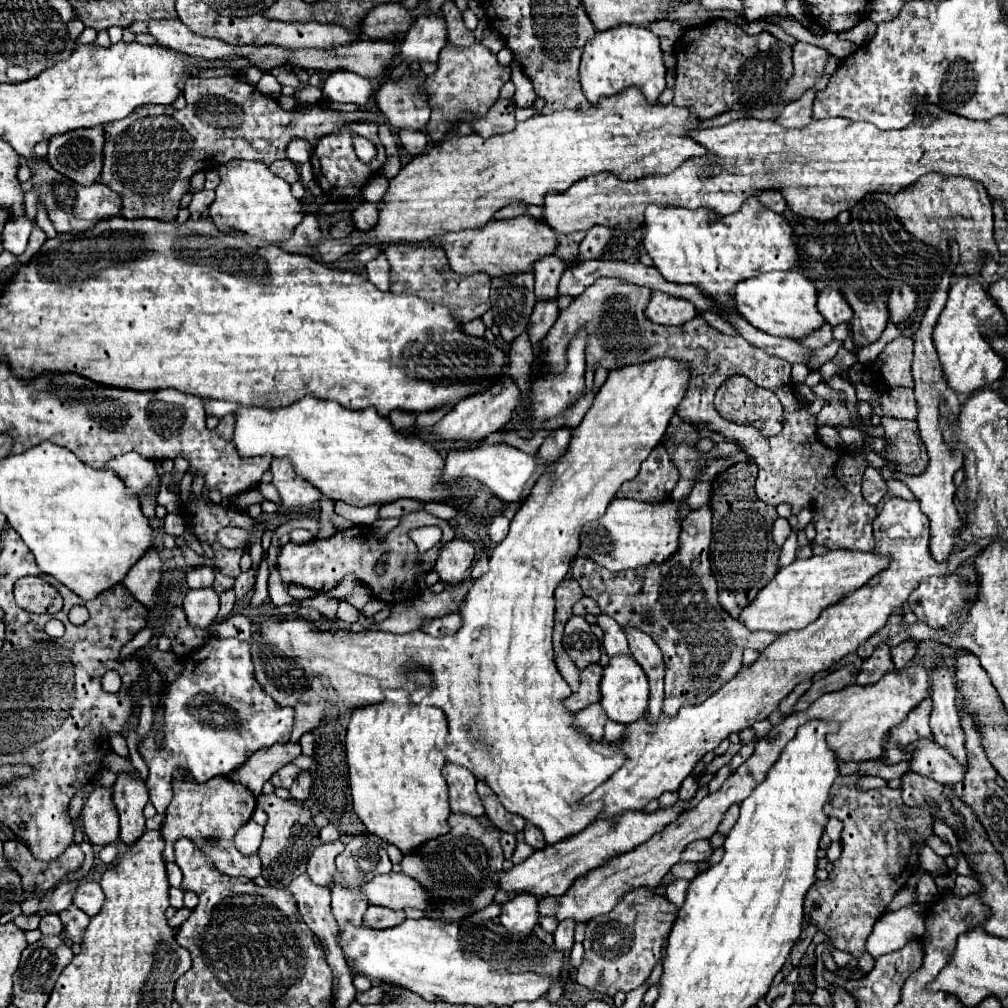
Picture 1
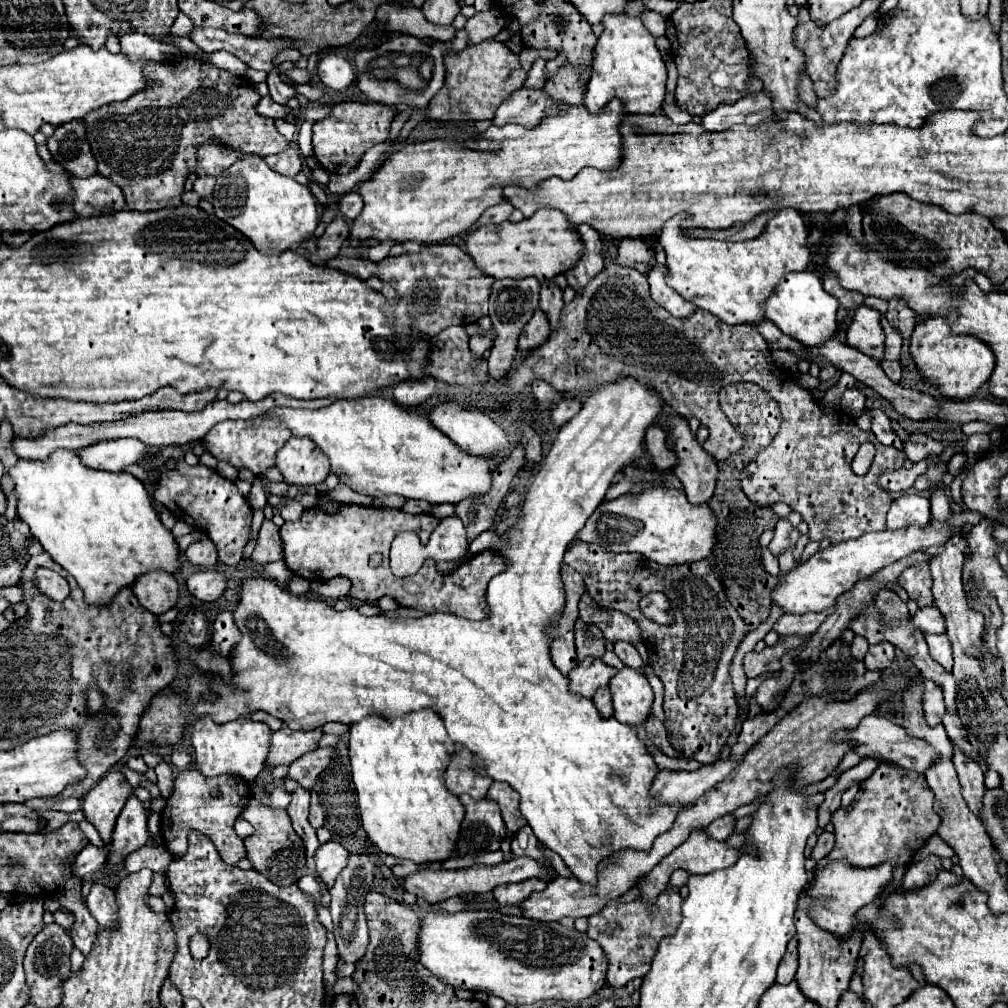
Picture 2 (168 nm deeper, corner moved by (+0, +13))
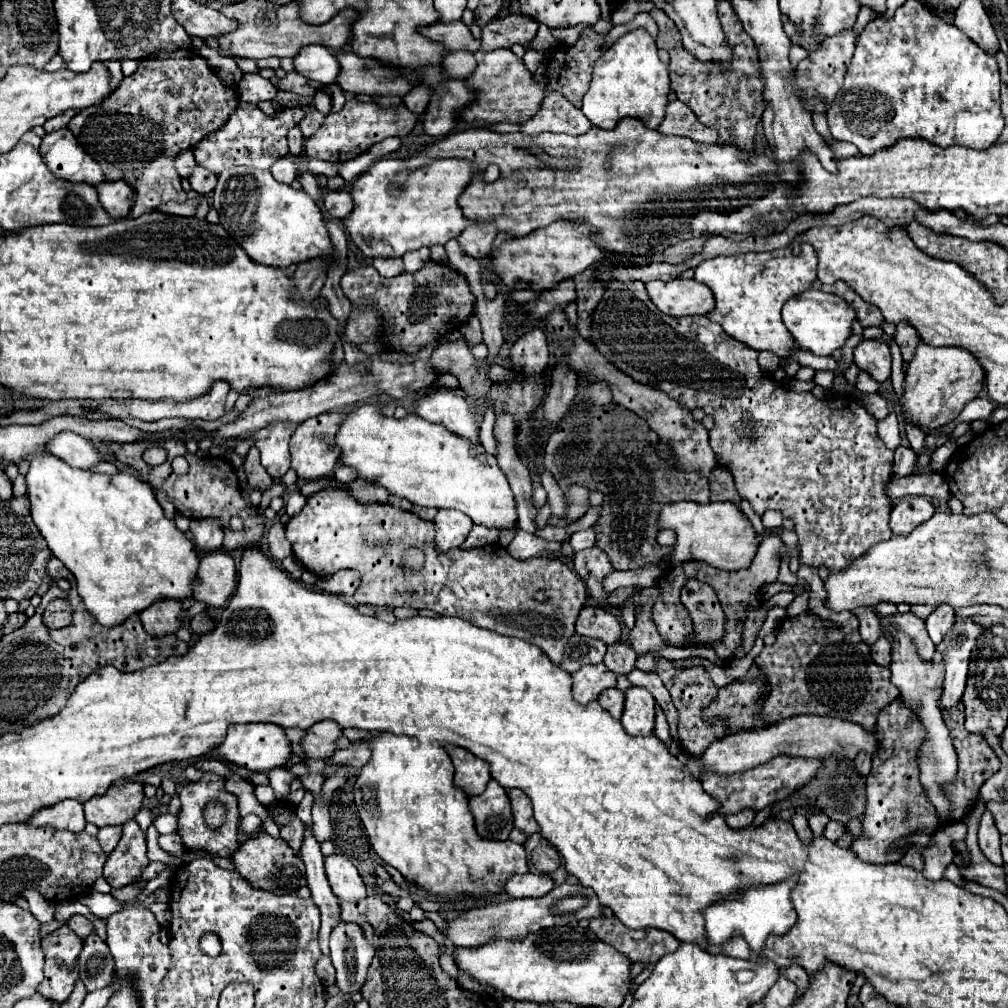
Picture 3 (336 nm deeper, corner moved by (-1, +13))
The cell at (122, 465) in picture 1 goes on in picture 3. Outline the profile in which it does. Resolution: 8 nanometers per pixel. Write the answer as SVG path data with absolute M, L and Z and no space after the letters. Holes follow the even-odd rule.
M60 432L56 434L48 446L46 452L52 456L64 460L72 468L92 468L102 460L102 454L88 442L86 438L74 434L74 432Z

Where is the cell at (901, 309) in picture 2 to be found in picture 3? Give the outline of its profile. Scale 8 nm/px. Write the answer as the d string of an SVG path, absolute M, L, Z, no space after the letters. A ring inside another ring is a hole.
M898 324L896 326L896 344L902 350L902 358L904 362L910 362L914 358L914 352L918 348L920 338L916 336L914 328L908 328L908 324Z

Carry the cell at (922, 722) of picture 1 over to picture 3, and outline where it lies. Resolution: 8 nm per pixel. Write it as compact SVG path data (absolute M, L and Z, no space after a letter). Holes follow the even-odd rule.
M958 616L952 630L936 646L934 662L944 664L944 668L946 668L940 708L952 708L960 702L962 692L966 688L970 656L976 646L976 640L982 632L984 632L984 628L980 624L976 624L972 618Z

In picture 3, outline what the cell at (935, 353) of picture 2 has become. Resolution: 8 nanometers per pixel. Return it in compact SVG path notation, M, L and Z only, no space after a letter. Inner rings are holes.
M920 342L914 360L906 368L902 410L906 422L926 430L938 430L952 422L962 408L978 396L984 384L984 370L972 354L966 354L962 348L932 348Z

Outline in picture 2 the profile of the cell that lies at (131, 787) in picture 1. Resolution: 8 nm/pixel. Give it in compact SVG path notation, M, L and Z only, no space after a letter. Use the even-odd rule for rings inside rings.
M131 794L113 830L113 840L111 840L113 850L111 850L109 866L117 868L129 852L145 846L147 842L149 842L147 812L145 812L143 802L135 794Z

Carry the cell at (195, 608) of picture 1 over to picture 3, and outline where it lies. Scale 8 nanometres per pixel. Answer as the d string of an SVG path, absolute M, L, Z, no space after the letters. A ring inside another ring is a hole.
M226 550L208 552L202 556L198 576L194 580L194 598L220 608L236 588L234 558Z

